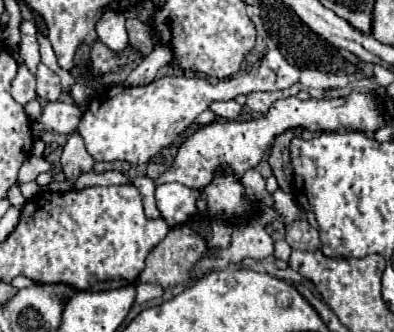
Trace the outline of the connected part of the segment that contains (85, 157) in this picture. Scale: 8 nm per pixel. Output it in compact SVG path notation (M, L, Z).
M78 132L70 134L70 138L68 138L66 146L64 146L62 158L60 158L60 166L62 166L62 172L64 172L68 182L74 182L80 174L86 174L86 172L92 170L94 160L86 152L84 142L82 142Z

